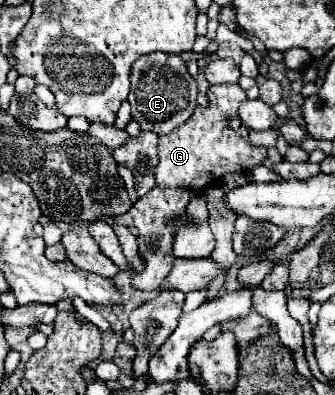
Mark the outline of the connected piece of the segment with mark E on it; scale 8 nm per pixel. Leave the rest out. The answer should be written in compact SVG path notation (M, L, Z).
M161 51L139 57L131 67L131 93L129 103L135 105L135 121L143 131L171 133L179 127L197 107L197 81L189 75L185 61L179 55L167 55Z

